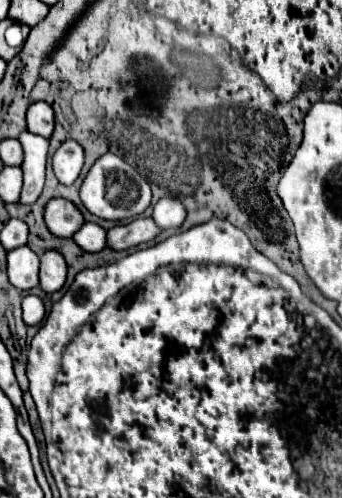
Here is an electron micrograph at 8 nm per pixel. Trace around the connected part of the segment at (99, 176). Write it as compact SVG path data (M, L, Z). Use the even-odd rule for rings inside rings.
M108 152L94 162L86 178L82 180L80 200L90 214L104 218L104 220L118 222L130 216L140 216L150 206L152 190L150 190L150 182L142 174L138 174L136 168L126 164L120 156Z

